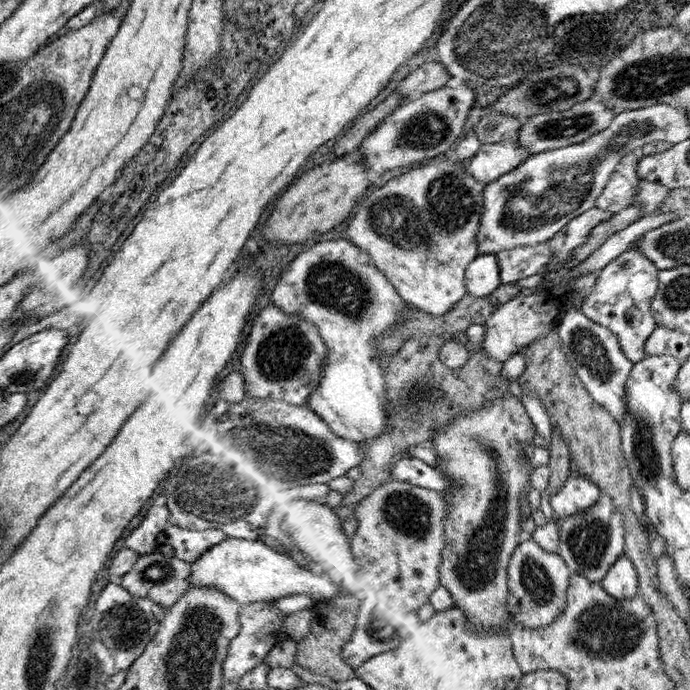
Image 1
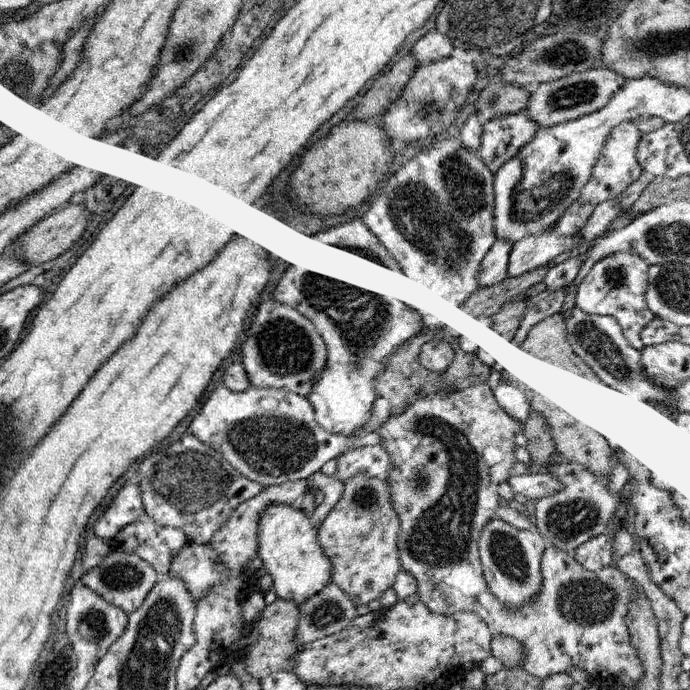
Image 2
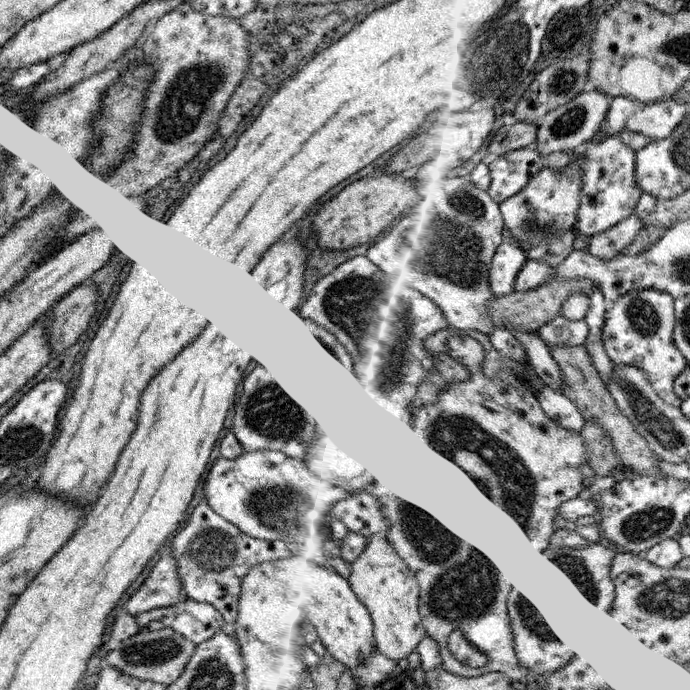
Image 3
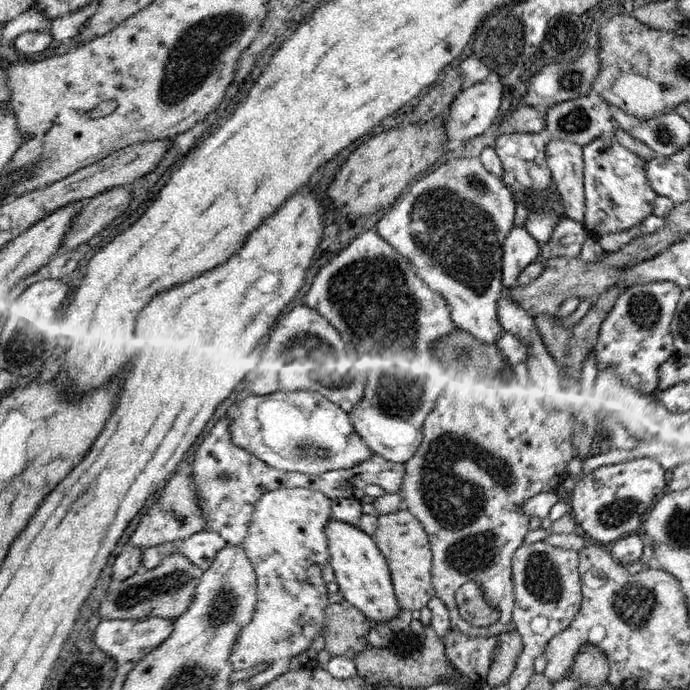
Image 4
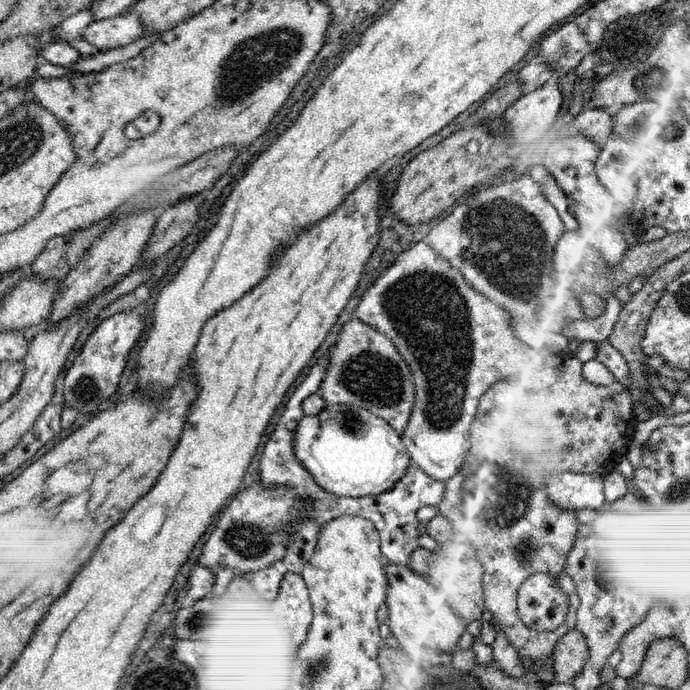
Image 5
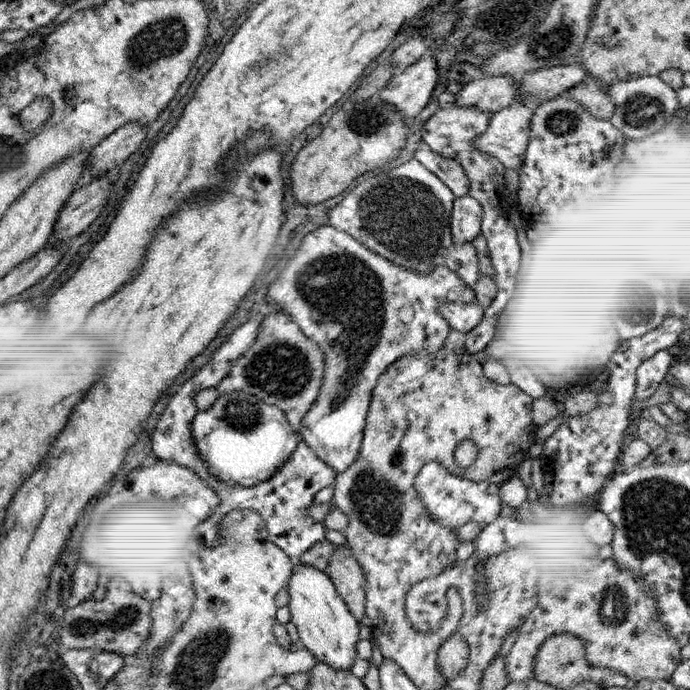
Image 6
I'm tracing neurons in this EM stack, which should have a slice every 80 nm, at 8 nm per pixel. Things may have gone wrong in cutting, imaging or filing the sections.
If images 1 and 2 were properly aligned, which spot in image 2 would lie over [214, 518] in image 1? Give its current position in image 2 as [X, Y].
[183, 511]

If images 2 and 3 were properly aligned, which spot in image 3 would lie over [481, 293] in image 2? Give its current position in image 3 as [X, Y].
[490, 304]

